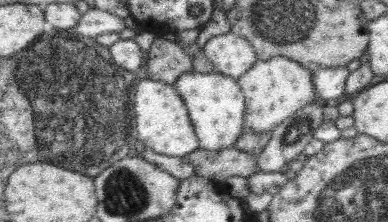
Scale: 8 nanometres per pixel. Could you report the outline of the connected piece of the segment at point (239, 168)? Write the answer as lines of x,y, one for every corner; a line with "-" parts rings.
234,146
216,151
197,149
184,156
184,160
194,164
195,174
219,184
229,176
250,177
258,171
256,158

